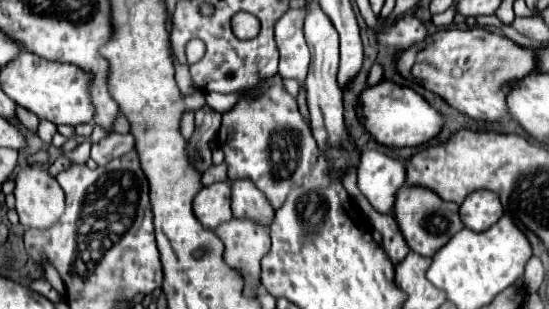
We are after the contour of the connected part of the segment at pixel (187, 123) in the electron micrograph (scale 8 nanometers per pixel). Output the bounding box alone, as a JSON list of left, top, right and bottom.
[179,111,193,139]

